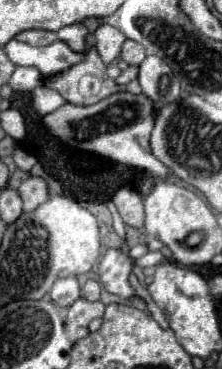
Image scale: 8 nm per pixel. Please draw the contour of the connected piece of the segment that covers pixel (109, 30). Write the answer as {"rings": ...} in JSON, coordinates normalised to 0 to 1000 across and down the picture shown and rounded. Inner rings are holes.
{"rings":[[[455,65],[437,81],[428,81],[428,125],[446,136],[446,152],[464,157],[473,173],[500,173],[536,157],[536,141],[545,141],[545,125],[563,114],[563,98],[509,76],[509,70],[482,70],[482,65]]]}

